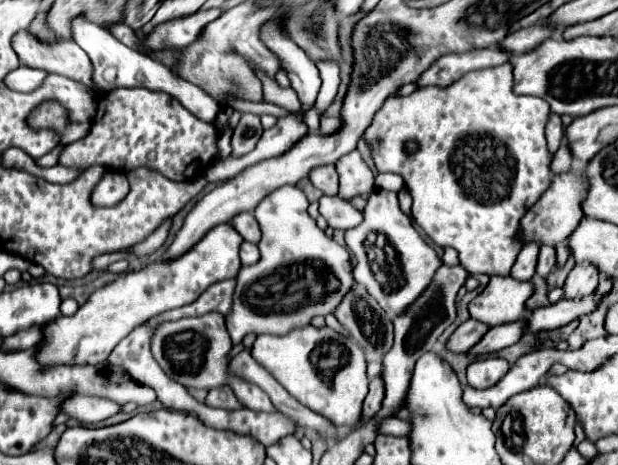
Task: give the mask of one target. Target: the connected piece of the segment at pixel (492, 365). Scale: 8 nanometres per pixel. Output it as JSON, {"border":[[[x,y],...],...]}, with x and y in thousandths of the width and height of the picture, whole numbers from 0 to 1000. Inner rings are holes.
{"border":[[[807,768],[775,772],[756,789],[756,824],[765,837],[788,837],[798,832],[804,819],[814,815],[814,806],[824,798],[824,781]]]}

